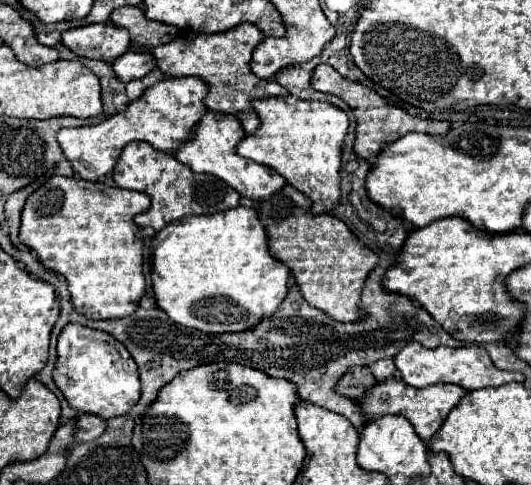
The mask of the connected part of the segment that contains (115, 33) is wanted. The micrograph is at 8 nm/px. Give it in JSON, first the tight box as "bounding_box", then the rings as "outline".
{"bounding_box":[62,23,130,63],"outline":[[[112,23],[104,25],[82,25],[62,33],[62,43],[80,57],[100,59],[112,63],[128,51],[130,35]]]}

